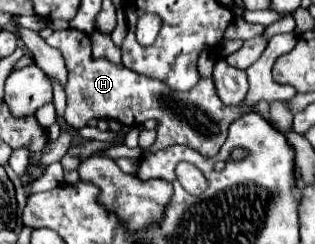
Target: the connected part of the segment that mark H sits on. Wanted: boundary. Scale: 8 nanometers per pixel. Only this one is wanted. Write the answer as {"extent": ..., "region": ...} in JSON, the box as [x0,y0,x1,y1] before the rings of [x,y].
{"extent":[47,28,255,156],"region":[[[73,28],[53,32],[47,38],[47,44],[57,48],[67,64],[69,82],[65,88],[67,92],[65,122],[75,130],[87,126],[91,118],[117,116],[113,120],[126,126],[138,125],[145,120],[157,120],[161,122],[157,126],[157,140],[145,152],[157,152],[165,146],[183,144],[201,152],[203,156],[213,156],[219,152],[219,144],[225,142],[229,124],[233,124],[243,114],[255,110],[253,104],[243,104],[237,108],[225,106],[215,94],[211,78],[201,78],[199,84],[189,92],[173,92],[167,84],[139,76],[129,68],[119,68],[111,64],[107,58],[93,60],[89,36]]]}

